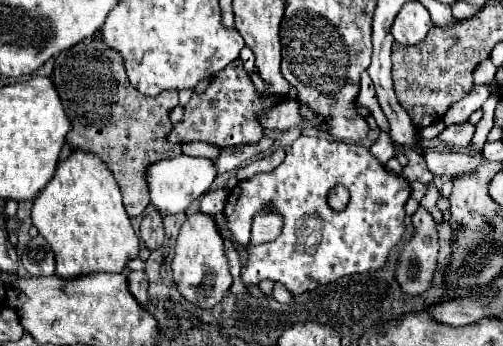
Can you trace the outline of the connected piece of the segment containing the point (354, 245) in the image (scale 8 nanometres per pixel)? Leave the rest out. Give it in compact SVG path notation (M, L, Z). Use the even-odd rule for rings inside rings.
M301 135L287 147L287 155L279 167L239 181L225 201L223 215L231 239L235 247L239 245L247 251L241 281L249 287L271 279L285 285L291 295L301 295L353 273L381 269L389 253L403 241L403 205L409 195L409 183L401 175L389 175L367 147ZM337 183L351 191L347 209L339 213L331 211L325 199L329 187ZM261 211L281 215L283 229L275 241L251 245L251 221Z

